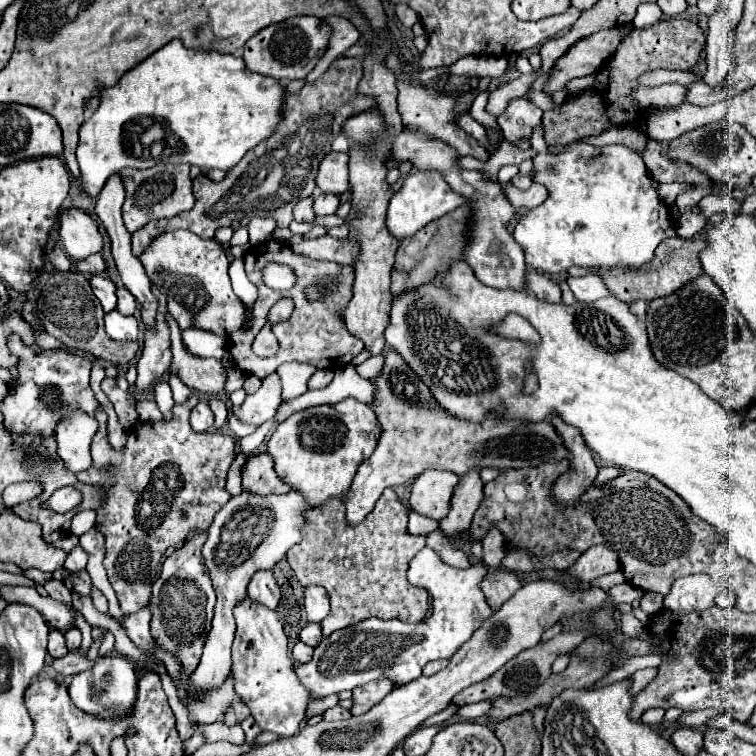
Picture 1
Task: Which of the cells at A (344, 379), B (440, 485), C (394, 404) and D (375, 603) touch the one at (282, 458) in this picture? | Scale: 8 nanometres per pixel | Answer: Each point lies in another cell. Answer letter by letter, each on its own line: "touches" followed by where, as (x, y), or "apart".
A: touches (326, 404)
B: apart
C: touches (371, 453)
D: touches (326, 502)

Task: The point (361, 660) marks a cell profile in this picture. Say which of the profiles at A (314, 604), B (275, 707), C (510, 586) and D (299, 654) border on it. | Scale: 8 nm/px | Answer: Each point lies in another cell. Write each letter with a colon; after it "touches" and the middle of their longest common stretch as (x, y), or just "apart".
A: apart
B: touches (302, 682)
C: touches (484, 593)
D: touches (307, 661)

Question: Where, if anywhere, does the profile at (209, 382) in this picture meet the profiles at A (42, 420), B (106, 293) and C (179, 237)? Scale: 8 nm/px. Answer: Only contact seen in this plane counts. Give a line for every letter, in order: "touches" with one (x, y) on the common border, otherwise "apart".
A: apart
B: apart
C: touches (176, 321)

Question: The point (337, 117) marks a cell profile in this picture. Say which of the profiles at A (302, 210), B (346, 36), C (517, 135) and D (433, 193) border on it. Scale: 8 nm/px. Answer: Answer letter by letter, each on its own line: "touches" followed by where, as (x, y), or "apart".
A: touches (298, 202)
B: touches (322, 73)
C: apart
D: apart

